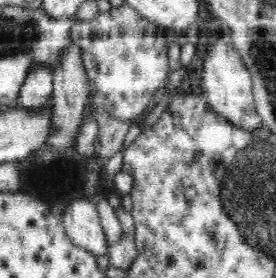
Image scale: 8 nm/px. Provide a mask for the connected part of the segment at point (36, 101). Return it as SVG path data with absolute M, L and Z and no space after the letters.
M37 66L26 77L18 101L18 106L32 112L38 112L49 105L53 93L53 71Z

